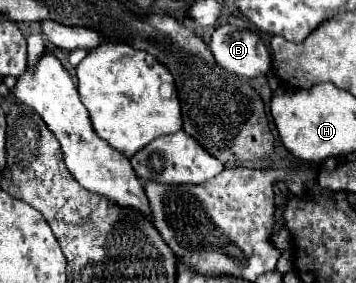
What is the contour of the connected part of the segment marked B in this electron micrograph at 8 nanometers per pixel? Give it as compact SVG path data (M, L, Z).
M221 24L213 32L209 48L219 66L243 78L255 78L259 74L265 74L271 66L267 46L249 28Z

